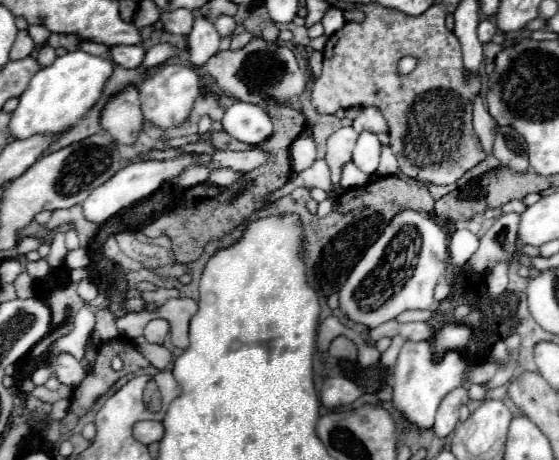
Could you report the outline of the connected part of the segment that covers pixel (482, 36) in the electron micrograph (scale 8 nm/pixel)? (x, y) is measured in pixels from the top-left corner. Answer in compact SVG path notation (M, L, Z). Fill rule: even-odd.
M481 21L479 23L479 41L481 43L489 43L491 41L491 37L495 35L495 31L497 31L497 27L491 23L491 21Z

